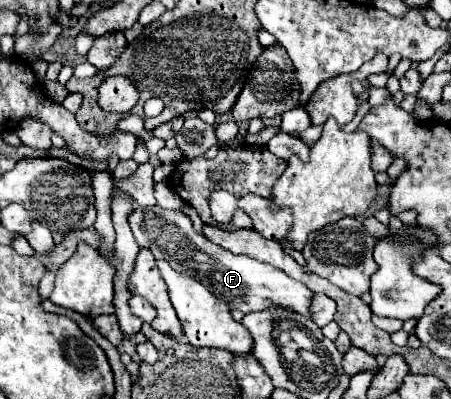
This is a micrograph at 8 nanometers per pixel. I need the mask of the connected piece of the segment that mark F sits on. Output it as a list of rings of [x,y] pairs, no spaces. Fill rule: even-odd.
[[[138,206],[130,218],[128,218],[134,238],[142,248],[148,248],[154,258],[164,258],[176,268],[178,272],[184,272],[186,276],[192,276],[194,280],[200,280],[200,284],[208,286],[208,290],[224,300],[230,310],[240,310],[244,314],[264,310],[270,306],[284,306],[292,308],[294,312],[300,312],[304,316],[310,316],[308,304],[312,298],[312,292],[300,284],[298,280],[286,276],[284,272],[258,262],[248,256],[232,254],[214,242],[206,240],[202,234],[198,234],[192,228],[192,220],[180,212],[180,210],[164,210],[160,206]]]

